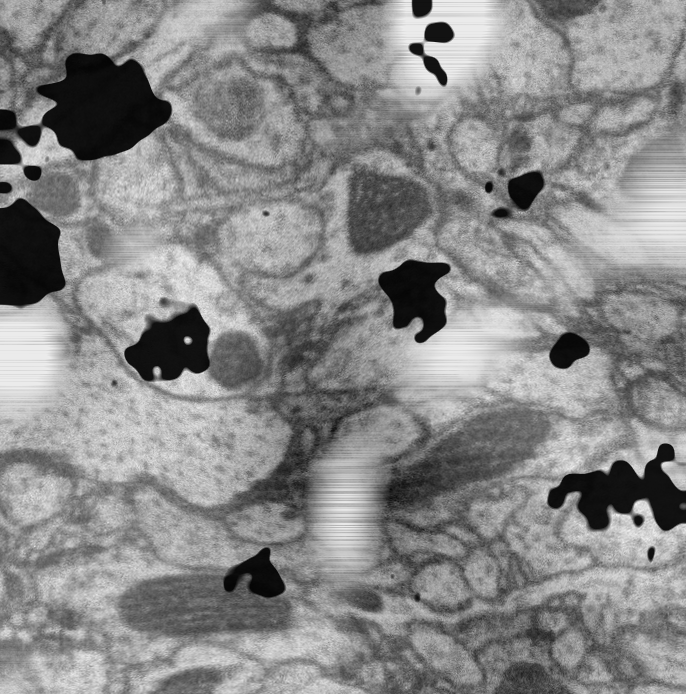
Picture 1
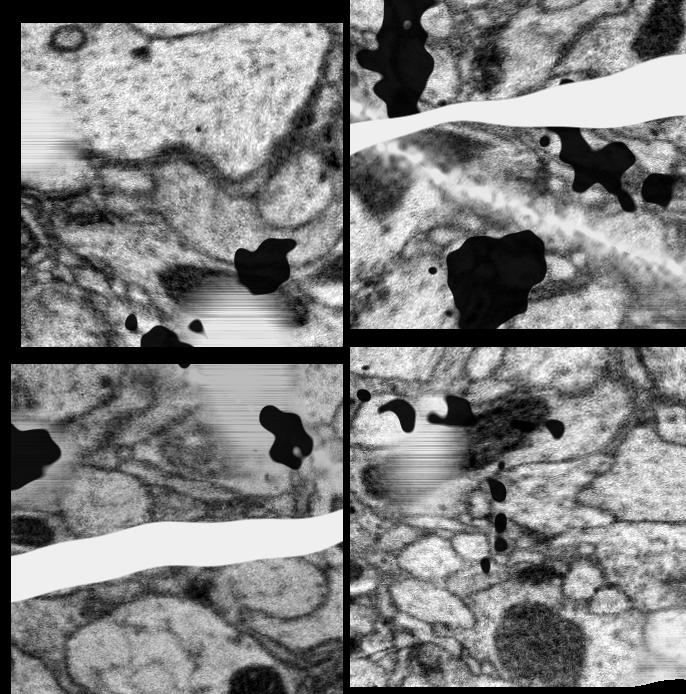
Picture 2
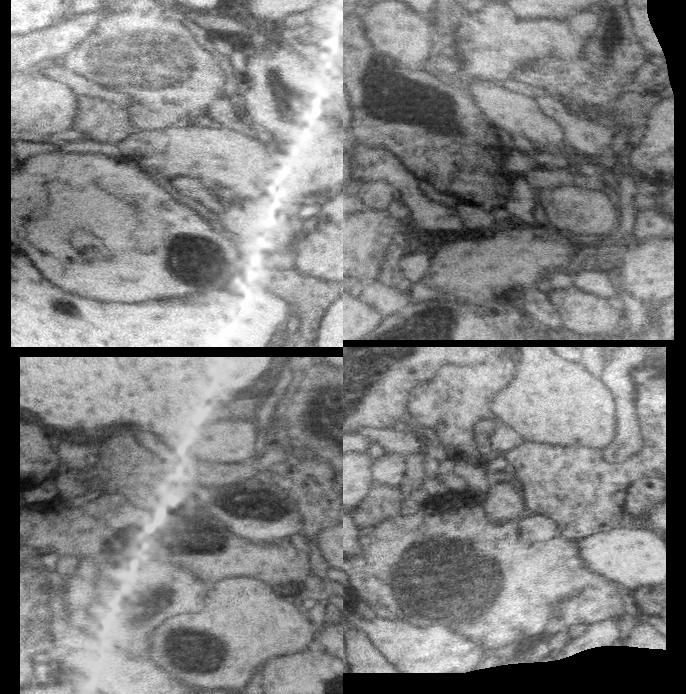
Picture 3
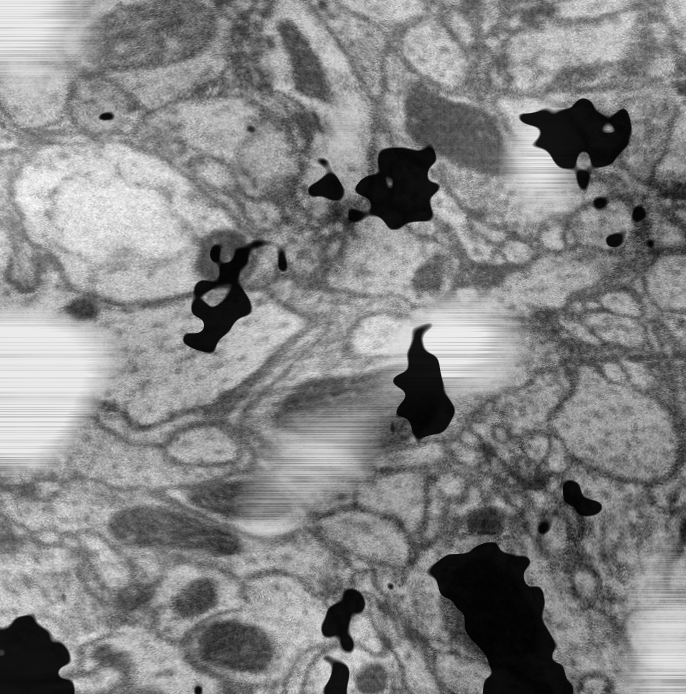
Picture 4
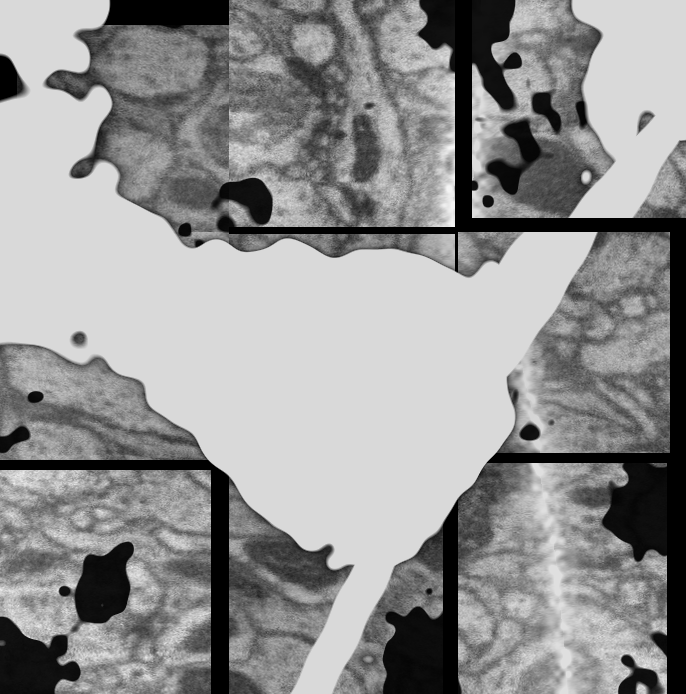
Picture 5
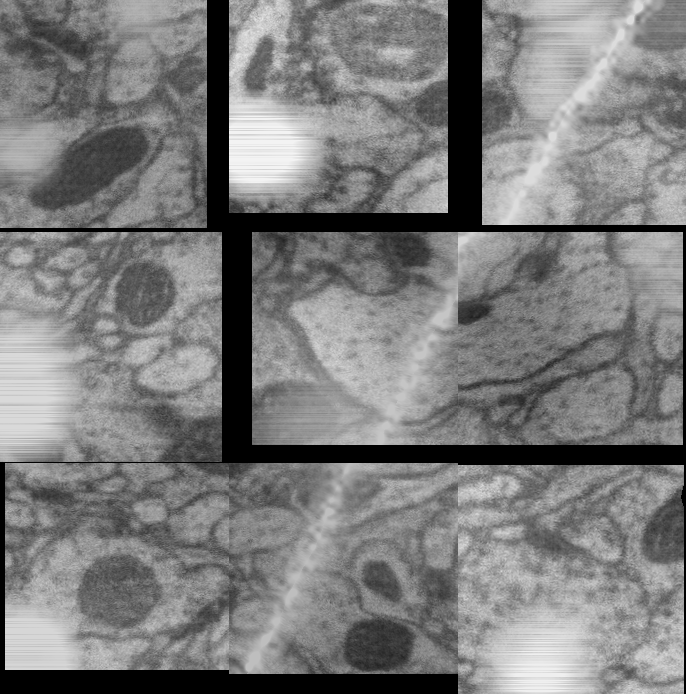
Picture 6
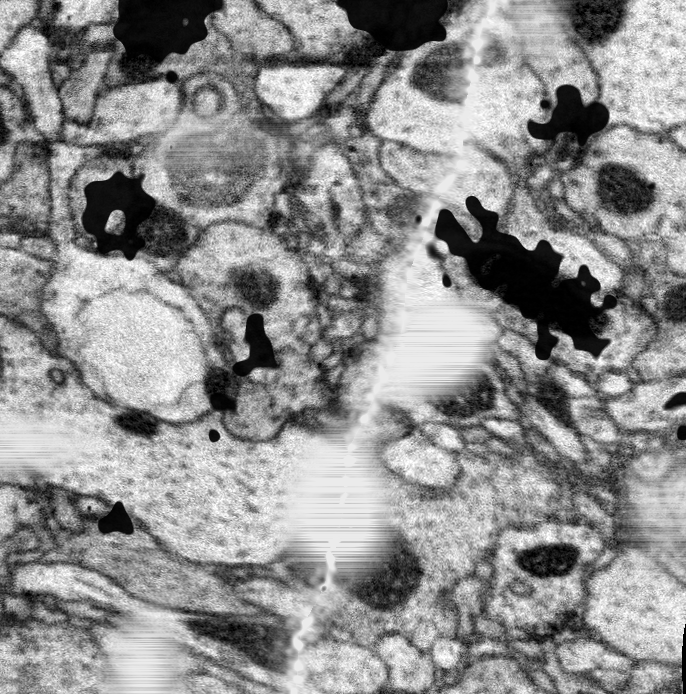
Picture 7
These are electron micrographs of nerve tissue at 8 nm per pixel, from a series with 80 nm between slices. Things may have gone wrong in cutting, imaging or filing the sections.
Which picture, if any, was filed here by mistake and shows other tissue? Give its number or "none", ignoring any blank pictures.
none

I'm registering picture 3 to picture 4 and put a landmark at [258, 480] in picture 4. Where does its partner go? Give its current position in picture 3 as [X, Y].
[262, 480]

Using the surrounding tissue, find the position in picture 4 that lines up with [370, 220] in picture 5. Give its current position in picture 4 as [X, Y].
[330, 135]

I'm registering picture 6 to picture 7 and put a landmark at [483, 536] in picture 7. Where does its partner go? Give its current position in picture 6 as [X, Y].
[96, 435]

